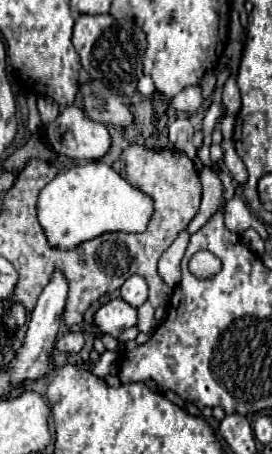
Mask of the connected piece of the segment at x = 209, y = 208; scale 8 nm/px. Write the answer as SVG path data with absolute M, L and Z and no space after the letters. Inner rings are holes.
M203 168L199 172L199 176L201 176L201 184L203 184L203 198L201 198L201 208L199 208L197 216L187 226L189 234L193 234L199 228L203 228L203 224L215 214L215 210L223 202L223 186L221 186L219 178L211 170L207 170L207 168Z

